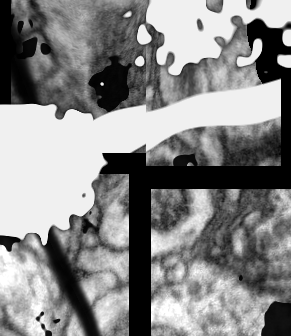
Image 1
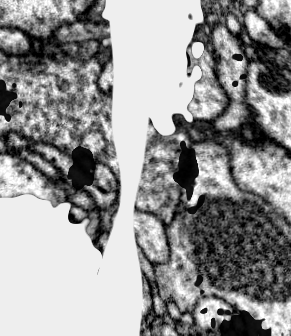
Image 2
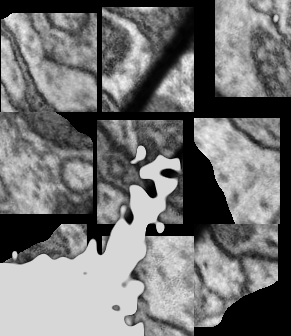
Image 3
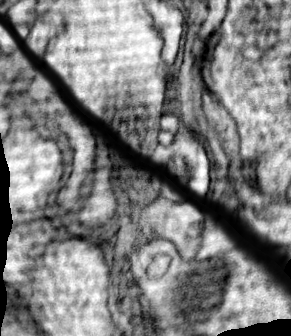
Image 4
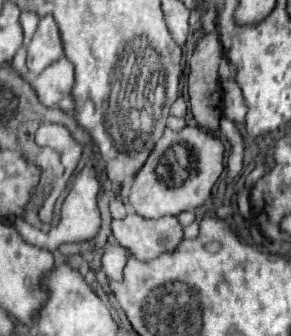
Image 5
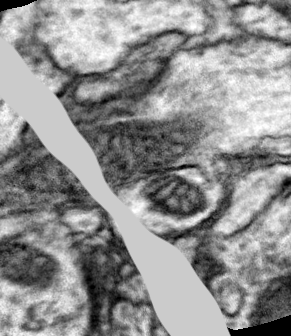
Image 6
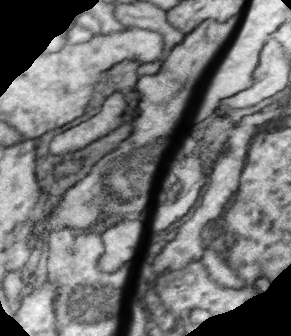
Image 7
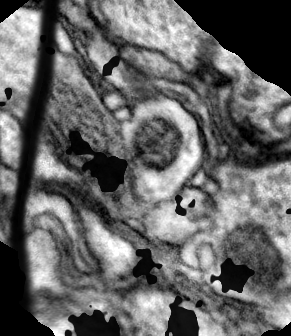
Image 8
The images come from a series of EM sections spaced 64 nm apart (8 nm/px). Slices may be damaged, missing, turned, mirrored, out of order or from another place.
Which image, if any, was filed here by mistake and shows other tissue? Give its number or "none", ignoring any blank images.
2

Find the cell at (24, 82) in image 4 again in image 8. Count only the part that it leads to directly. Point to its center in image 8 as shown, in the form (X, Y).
(9, 177)

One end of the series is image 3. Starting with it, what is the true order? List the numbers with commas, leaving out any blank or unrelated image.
3, 6, 7, 4, 8, 5, 1

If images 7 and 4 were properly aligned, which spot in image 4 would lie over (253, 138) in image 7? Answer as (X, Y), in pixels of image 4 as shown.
(202, 77)

